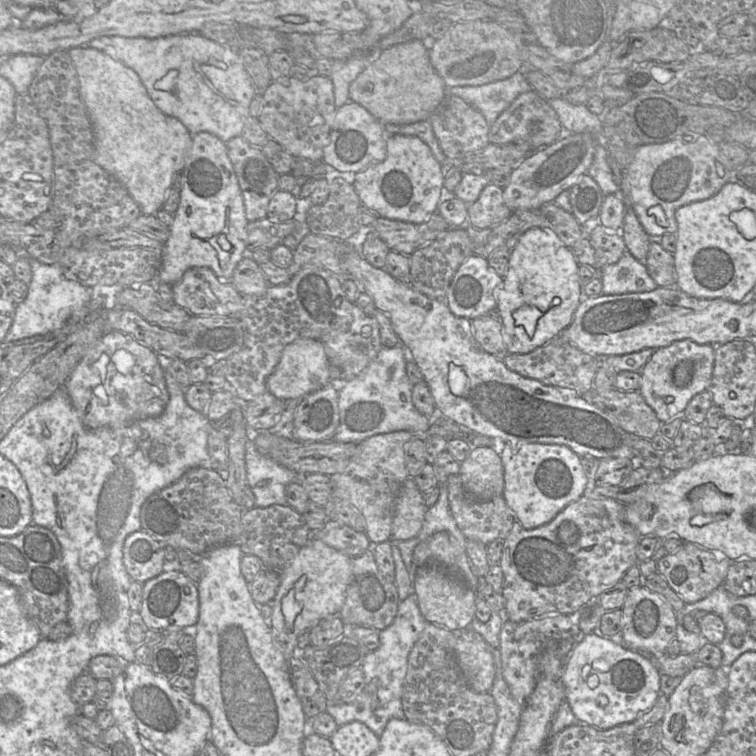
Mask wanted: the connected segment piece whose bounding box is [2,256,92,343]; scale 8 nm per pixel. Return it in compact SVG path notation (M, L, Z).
M30 256L27 259L32 270L28 295L22 303L16 305L12 325L2 343L55 332L61 329L70 318L77 316L92 300L91 288L65 277L59 265L43 264Z

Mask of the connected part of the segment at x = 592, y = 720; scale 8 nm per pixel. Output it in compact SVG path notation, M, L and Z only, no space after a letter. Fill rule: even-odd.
M595 634L580 635L562 670L565 700L579 721L578 724L602 730L633 722L648 712L660 695L660 678L661 674L643 653ZM590 674L596 674L599 678L596 688L587 685ZM600 695L607 697L607 705L598 704Z

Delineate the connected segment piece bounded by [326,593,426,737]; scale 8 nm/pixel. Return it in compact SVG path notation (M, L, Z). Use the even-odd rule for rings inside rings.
M415 593L400 601L393 622L379 631L379 646L365 656L361 670L364 674L364 688L357 698L350 703L328 703L326 712L338 726L351 721L364 723L375 735L380 737L388 720L405 719L402 707L403 683L408 668L408 656L420 637L426 620L422 616Z

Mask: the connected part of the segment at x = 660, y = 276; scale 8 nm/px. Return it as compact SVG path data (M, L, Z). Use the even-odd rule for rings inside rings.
M651 239L644 265L659 287L676 286L674 256L661 246L659 240Z

